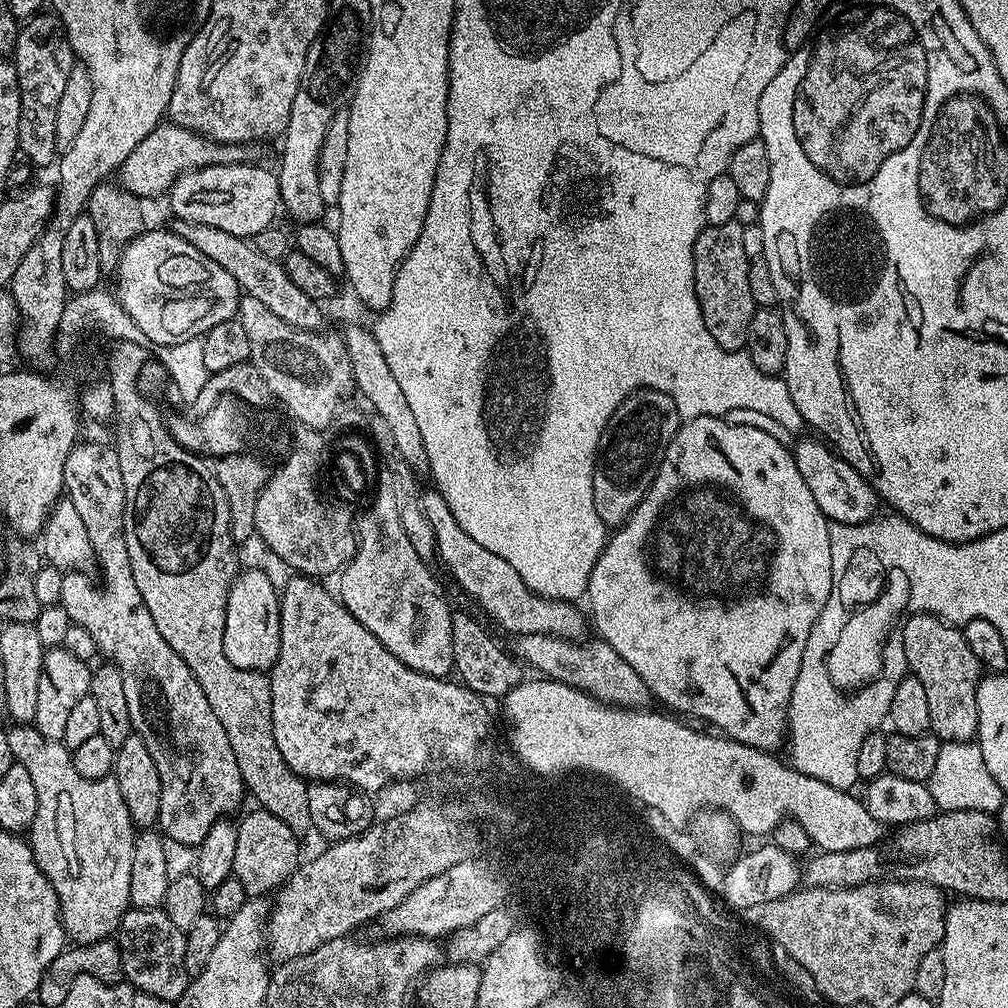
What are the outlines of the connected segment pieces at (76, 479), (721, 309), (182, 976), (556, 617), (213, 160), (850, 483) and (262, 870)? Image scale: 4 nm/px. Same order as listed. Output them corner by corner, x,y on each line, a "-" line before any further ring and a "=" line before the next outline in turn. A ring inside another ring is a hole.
77,443
66,458
64,492
66,499
74,502
74,507
78,509
78,515
86,526
92,555
98,568
100,564
100,576
104,579
104,585
95,588
83,572
67,573
62,578
59,604
64,607
66,614
70,614
73,624
82,626
82,630
90,632
96,643
97,653
105,661
115,664
116,669
122,674
133,733
140,736
142,742
146,742
146,746
149,747
150,754
154,757
154,766
158,766
158,778
162,782
159,831
174,842
198,846
202,838
206,838
210,826
221,823
227,817
224,816
227,812
234,811
243,800
246,800
244,779
238,770
230,738
226,738
226,730
222,730
218,714
210,710
206,694
202,694
202,686
198,686
186,662
182,662
182,658
178,658
178,654
170,650
166,638
158,634
158,626
154,626
154,618
150,618
150,610
146,610
142,594
138,594
138,586
134,586
130,554
126,554
124,537
122,470
118,466
115,447
111,443
=
737,220
722,222
722,226
708,224
694,242
694,290
706,330
714,342
727,352
747,349
750,334
750,318
754,318
757,307
754,294
750,294
750,270
748,255
742,246
744,226
=
129,907
128,913
122,918
114,937
118,950
122,954
124,980
146,994
154,994
154,998
162,998
169,1002
180,1000
190,983
190,977
186,970
186,938
184,934
185,932
178,930
178,926
174,926
174,922
170,922
170,918
164,912
163,907
=
435,490
425,491
422,501
425,516
429,520
430,526
433,527
435,555
438,560
444,563
445,570
456,579
457,586
468,595
473,596
498,627
505,628
506,631
512,632
511,634
516,636
522,634
550,634
551,636
561,636
567,640
585,639
584,622
586,626
586,616
583,611
580,613
576,609
577,605
575,603
567,600
547,600
545,596
531,592
526,586
526,582
522,582
522,578
518,578
518,570
514,570
514,566
510,566
510,562
506,562
506,558
498,558
498,554
486,550
486,546
474,542
474,538
470,538
470,534
466,534
466,530
462,530
462,526
458,526
454,514
450,514
450,510
440,492
=
161,122
153,132
146,134
146,138
142,138
142,142
138,142
138,146
134,146
134,154
130,154
130,158
126,158
126,162
118,169
118,180
126,190
130,190
138,197
163,197
171,189
172,183
185,172
191,172
193,168
205,168
211,164
245,163
249,159
248,151
243,144
217,144
215,140
209,140
207,135
193,132
190,128
180,128
171,122
=
823,439
800,440
792,448
792,457
798,466
798,474
806,482
818,510
833,524
861,524
877,515
878,497
876,492
854,466
850,466
=
257,807
255,811
246,813
236,824
238,843
234,849
234,870
232,871
232,875
238,878
238,882
242,882
246,894
250,898
254,896
267,897
269,894
275,893
293,876
302,863
301,837
296,836
294,830
290,830
290,826
286,826
286,822
282,822
282,818
276,818
274,814
270,814
262,807

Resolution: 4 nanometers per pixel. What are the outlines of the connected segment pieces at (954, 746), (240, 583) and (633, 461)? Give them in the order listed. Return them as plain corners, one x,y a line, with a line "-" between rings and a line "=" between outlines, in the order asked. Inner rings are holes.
950,740
941,743
938,766
934,766
934,774
926,783
940,812
978,810
995,814
1006,803
1006,793
986,770
986,762
982,762
982,750
976,742
=
248,568
232,582
226,602
226,626
224,627
226,658
239,668
264,672
271,669
280,649
280,598
278,588
260,568
=
637,388
614,410
602,430
592,475
594,510
598,510
605,529
619,528
628,521
638,502
642,502
681,423
674,398
657,388

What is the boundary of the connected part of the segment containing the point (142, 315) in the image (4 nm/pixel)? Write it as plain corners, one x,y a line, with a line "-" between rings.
146,230
126,246
114,273
115,295
153,345
178,344
203,337
218,322
237,315
242,295
235,278
214,258
194,250
175,230

